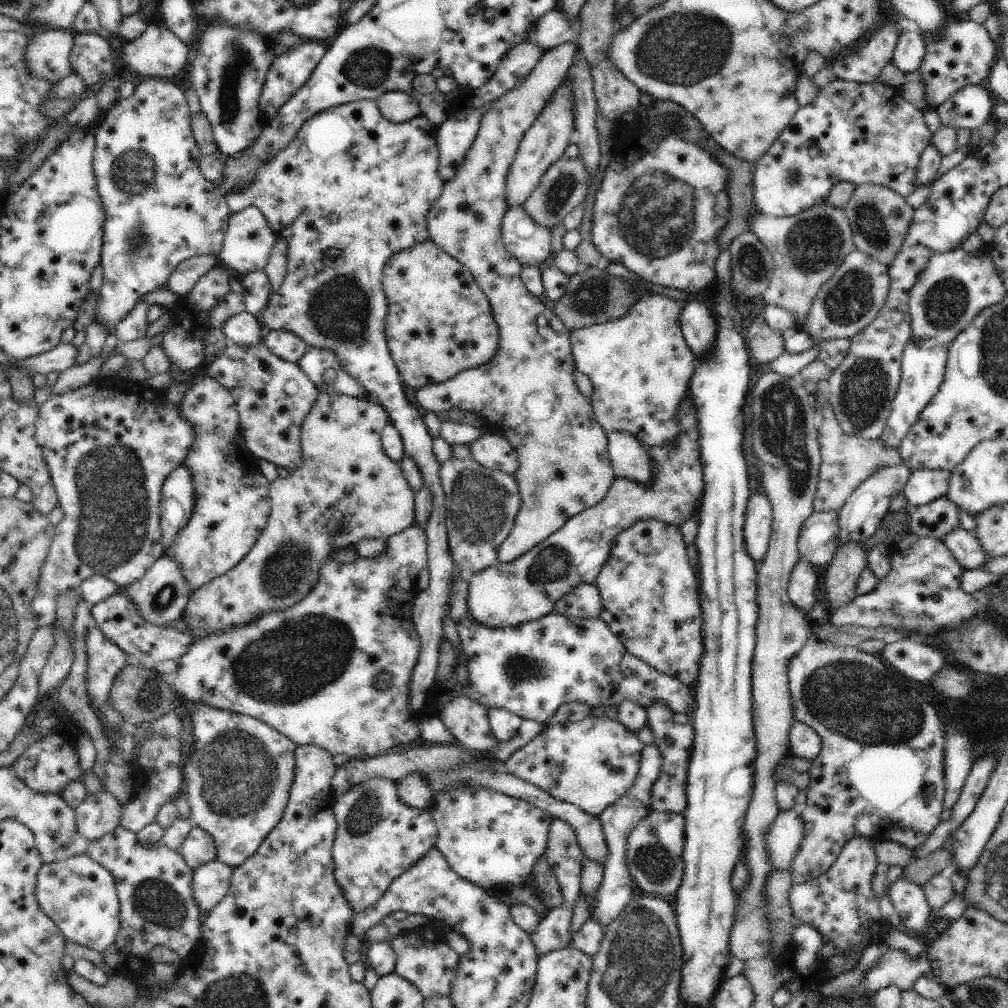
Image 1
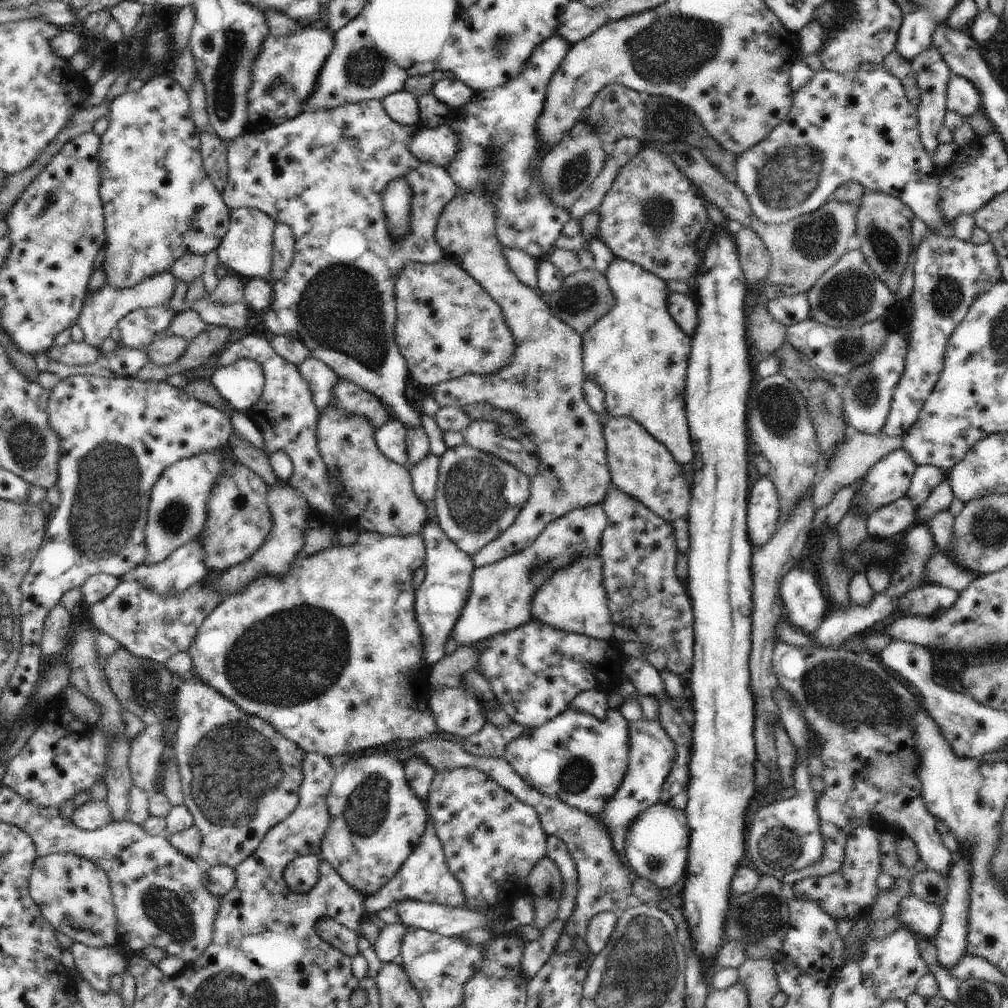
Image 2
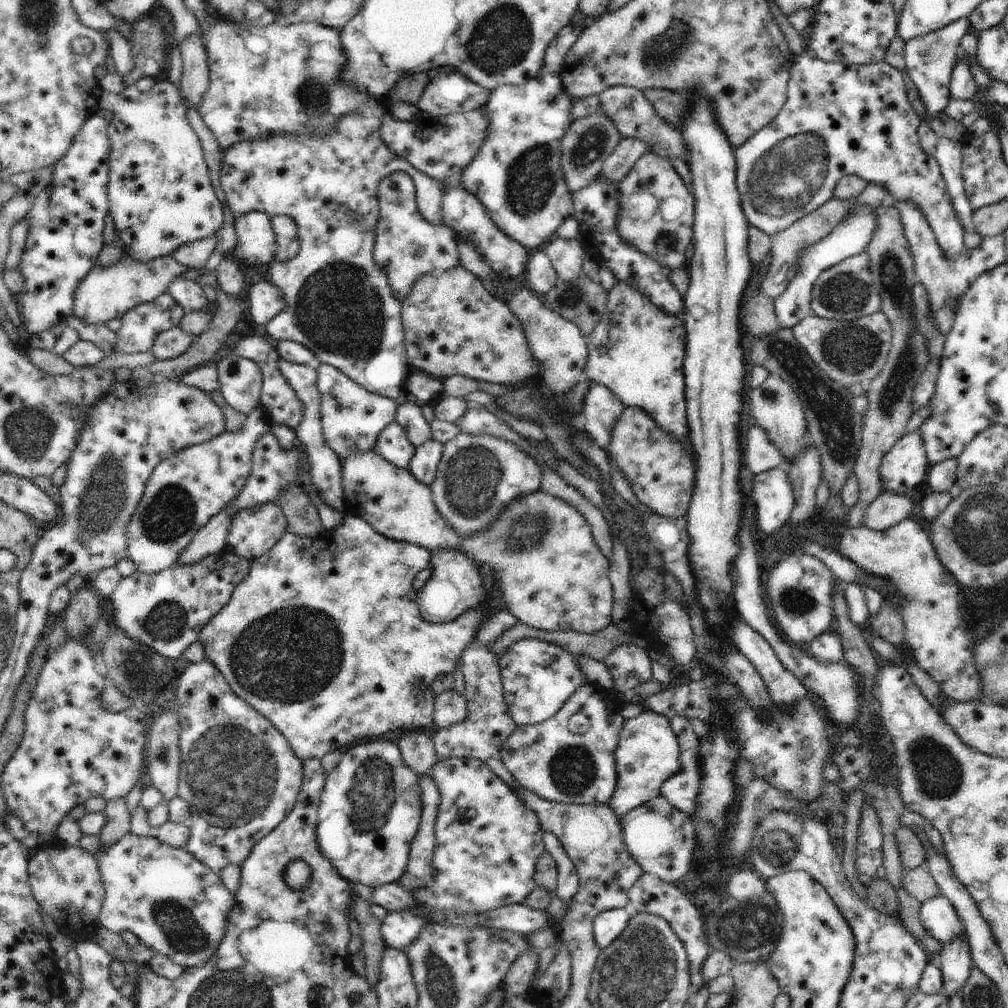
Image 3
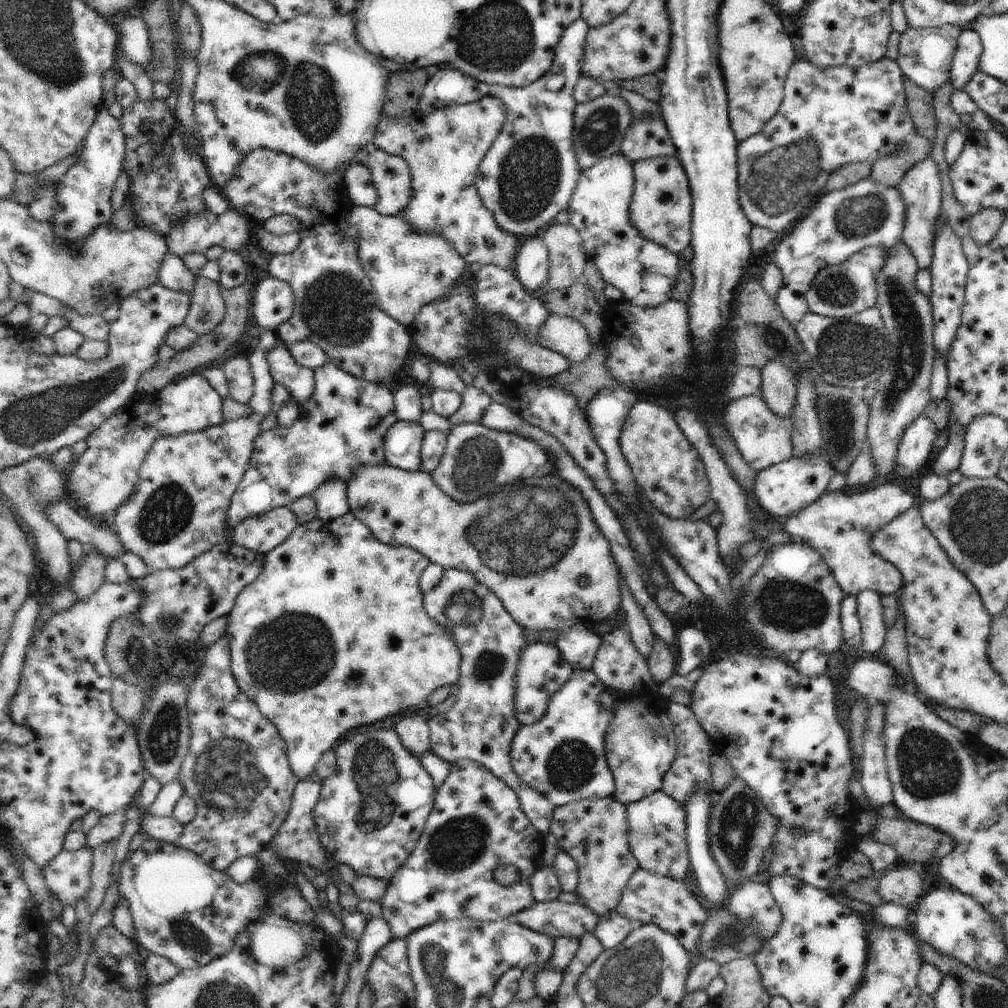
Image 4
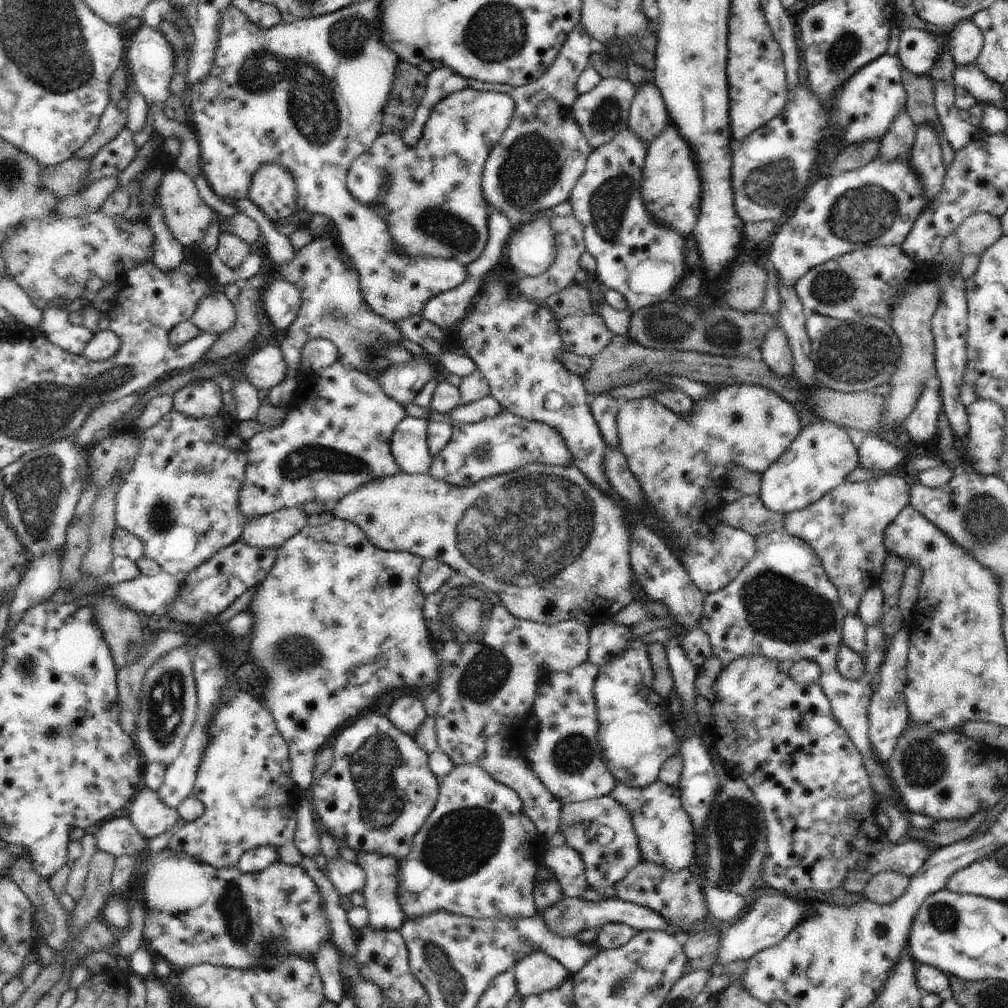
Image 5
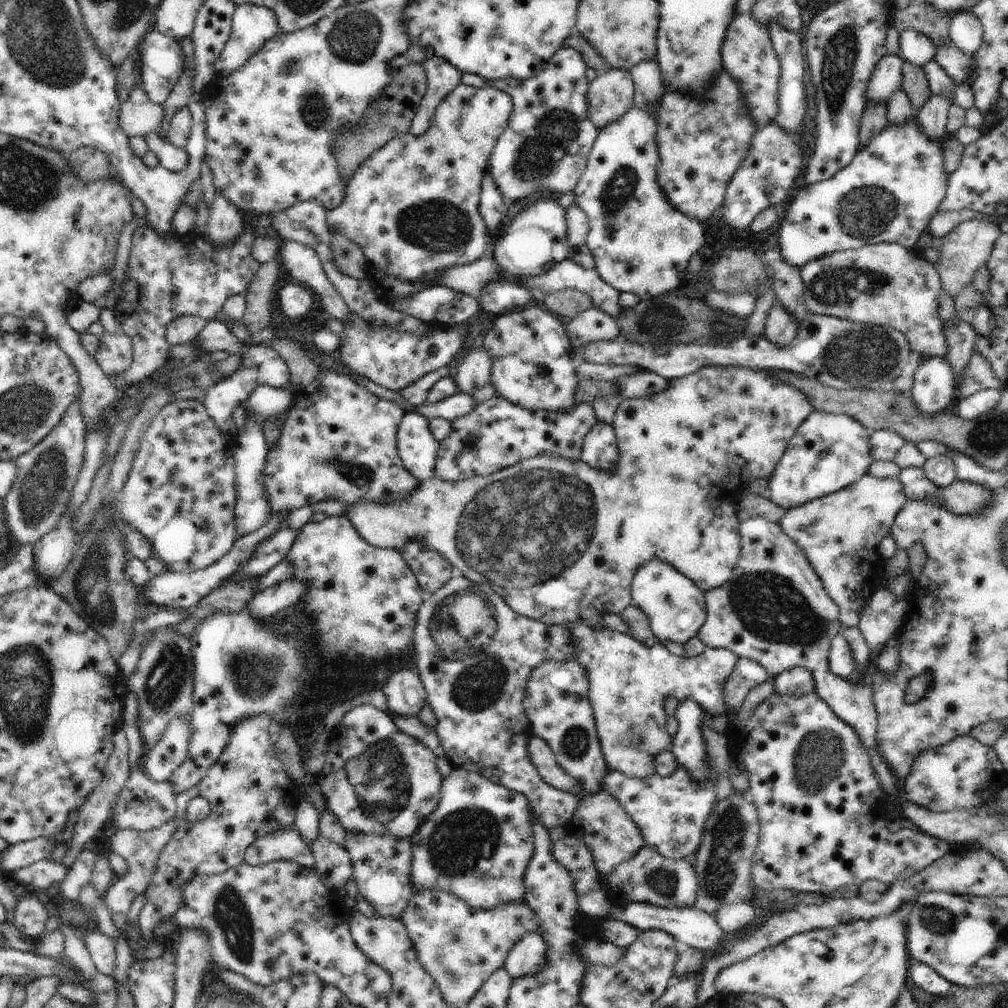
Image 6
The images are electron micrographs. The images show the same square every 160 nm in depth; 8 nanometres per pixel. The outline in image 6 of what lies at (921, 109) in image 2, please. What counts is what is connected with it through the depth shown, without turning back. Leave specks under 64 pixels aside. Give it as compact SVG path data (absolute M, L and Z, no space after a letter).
M906 29L901 32L900 56L904 62L923 67L928 64L935 55L937 48L935 44L924 33L914 29Z

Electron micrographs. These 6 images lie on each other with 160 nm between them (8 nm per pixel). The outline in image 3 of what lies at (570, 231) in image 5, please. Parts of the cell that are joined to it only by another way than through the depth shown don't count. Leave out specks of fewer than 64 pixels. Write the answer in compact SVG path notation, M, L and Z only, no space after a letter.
M554 236L544 252L550 257L552 266L558 273L560 282L572 282L582 274L583 258L587 250L576 239L563 239Z

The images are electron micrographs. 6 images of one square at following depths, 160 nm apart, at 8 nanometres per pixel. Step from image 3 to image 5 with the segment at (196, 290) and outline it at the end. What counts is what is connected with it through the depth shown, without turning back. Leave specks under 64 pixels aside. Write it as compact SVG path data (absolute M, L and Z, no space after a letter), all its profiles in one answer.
M157 202L146 221L155 234L152 262L161 271L168 273L176 270L186 258L186 248L177 241L177 238L174 238L166 226L162 209Z

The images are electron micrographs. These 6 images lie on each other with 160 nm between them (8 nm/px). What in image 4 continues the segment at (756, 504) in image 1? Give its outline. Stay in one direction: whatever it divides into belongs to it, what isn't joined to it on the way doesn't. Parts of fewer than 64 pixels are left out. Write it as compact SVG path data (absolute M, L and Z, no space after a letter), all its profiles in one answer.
M824 451L816 457L805 457L804 459L791 457L789 460L773 464L769 469L757 473L753 491L760 506L772 520L785 521L789 515L810 506L824 493L829 480L835 473Z

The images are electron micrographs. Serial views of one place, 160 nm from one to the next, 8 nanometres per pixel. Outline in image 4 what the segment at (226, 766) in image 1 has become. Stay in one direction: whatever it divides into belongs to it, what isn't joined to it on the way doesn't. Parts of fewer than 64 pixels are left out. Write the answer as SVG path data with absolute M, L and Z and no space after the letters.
M224 636L208 648L196 680L190 684L186 706L191 736L188 754L177 777L182 780L184 792L194 800L198 812L189 824L184 825L175 846L198 854L203 862L218 871L228 870L238 858L256 855L274 842L278 828L291 810L293 791L299 782L291 772L287 745L276 726L260 713L256 702L238 688L228 644L230 638Z

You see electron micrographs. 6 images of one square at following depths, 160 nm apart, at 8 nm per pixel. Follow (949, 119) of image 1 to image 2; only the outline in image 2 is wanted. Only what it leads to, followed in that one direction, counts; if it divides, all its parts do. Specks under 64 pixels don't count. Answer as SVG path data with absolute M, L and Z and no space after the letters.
M951 75L947 84L947 110L960 114L966 120L982 110L980 91L966 77Z

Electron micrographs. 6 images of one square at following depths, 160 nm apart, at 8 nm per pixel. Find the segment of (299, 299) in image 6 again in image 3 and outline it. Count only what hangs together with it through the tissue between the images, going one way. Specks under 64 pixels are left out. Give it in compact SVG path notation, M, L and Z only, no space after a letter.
M261 280L248 292L247 314L256 324L266 324L286 306L283 292L274 283Z

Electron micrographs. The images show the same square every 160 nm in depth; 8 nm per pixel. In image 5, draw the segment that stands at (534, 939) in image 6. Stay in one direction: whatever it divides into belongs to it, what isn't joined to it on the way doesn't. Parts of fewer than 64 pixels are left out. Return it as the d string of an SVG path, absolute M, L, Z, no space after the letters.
M532 952L522 958L513 969L517 993L520 996L542 994L546 990L562 986L562 982L572 977L570 972L546 952Z

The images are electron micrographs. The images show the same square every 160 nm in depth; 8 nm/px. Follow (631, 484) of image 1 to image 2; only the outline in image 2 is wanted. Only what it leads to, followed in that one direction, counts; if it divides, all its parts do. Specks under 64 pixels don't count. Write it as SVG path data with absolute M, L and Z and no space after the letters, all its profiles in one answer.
M602 503L576 509L546 526L528 548L498 562L475 568L471 576L470 596L450 635L454 635L461 647L528 624L533 619L531 606L537 590L555 572L570 566L579 556L586 555L583 553L598 555L606 525L607 514Z

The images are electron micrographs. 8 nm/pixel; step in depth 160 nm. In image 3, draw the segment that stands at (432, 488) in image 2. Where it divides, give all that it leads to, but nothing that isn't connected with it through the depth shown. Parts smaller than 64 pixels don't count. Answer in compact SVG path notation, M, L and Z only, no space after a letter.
M431 438L415 450L408 470L414 475L414 478L418 479L418 482L426 486L434 482L443 455L443 448L443 444Z

